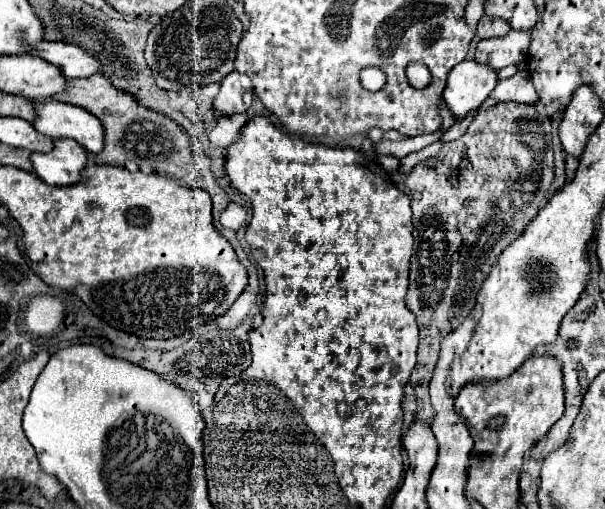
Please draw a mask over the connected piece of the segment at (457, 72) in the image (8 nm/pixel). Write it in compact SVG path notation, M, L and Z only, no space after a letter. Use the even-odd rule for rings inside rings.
M464 59L450 71L446 89L442 93L456 119L462 119L468 111L482 105L482 101L494 91L498 75L492 67L478 63L476 59Z

